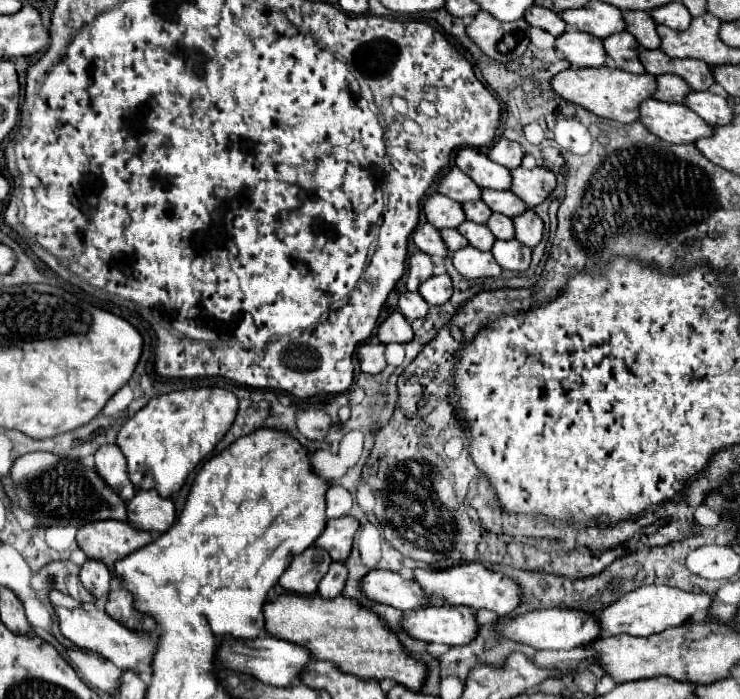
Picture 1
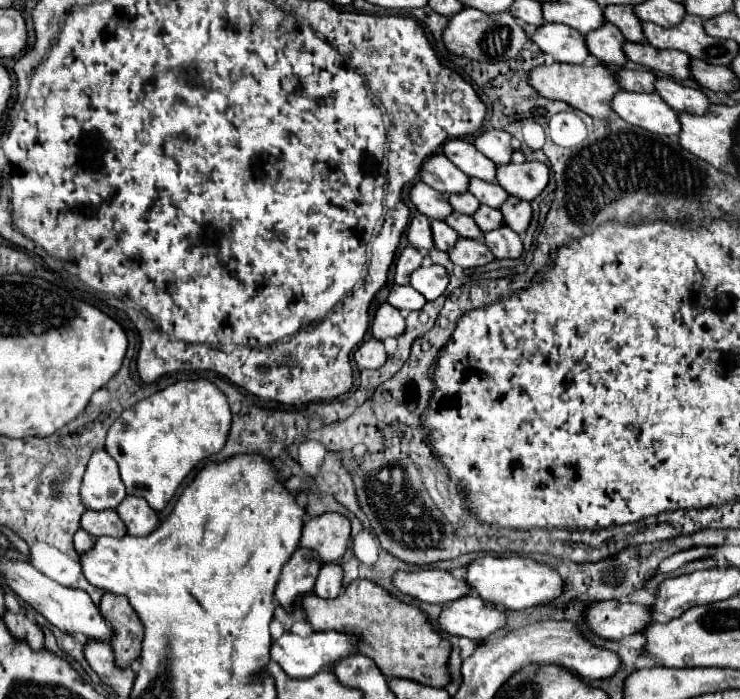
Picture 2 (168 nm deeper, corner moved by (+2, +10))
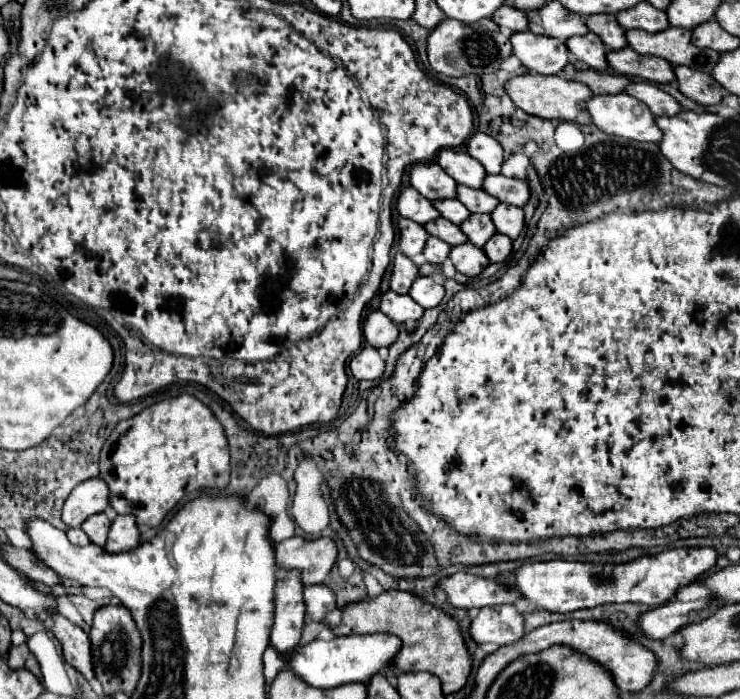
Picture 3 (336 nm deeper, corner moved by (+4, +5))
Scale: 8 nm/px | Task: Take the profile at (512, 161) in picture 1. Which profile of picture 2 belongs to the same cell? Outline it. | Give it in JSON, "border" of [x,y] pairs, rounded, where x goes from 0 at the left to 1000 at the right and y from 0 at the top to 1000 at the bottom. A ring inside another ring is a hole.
{"border":[[[655,186],[642,197],[642,209],[647,217],[653,217],[658,226],[664,226],[672,237],[691,232],[691,195],[680,186]]]}

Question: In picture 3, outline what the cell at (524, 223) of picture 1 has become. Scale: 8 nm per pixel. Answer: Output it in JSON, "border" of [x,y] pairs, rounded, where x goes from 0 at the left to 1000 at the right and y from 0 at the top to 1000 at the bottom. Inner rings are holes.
{"border":[[[674,290],[672,299],[664,305],[664,313],[666,313],[672,330],[691,342],[699,342],[707,328],[707,299],[704,296]]]}

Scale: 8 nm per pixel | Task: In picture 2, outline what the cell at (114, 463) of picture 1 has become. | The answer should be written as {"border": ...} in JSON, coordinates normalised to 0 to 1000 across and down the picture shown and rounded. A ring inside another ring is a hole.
{"border":[[[134,644],[123,652],[107,710],[109,721],[120,730],[155,727],[172,710],[158,664],[150,658],[150,652],[145,652],[142,644]]]}

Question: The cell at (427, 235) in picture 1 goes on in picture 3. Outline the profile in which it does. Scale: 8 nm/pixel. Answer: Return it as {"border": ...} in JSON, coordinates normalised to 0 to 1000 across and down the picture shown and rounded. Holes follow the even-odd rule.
{"border":[[[539,313],[539,353],[550,368],[569,362],[577,342],[580,333],[574,333],[574,325],[564,322],[561,316]]]}

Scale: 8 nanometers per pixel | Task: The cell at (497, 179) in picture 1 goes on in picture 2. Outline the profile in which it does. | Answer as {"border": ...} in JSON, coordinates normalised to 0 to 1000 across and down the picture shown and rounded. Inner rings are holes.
{"border":[[[615,197],[615,200],[604,200],[599,209],[599,220],[623,243],[628,246],[634,255],[650,255],[655,260],[666,260],[669,258],[669,235],[664,235],[664,229],[658,229],[658,223],[653,223],[636,203]]]}

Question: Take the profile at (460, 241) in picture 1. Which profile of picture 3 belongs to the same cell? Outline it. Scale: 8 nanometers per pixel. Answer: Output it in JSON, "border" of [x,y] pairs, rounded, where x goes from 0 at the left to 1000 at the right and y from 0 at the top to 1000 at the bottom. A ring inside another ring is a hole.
{"border":[[[580,339],[572,365],[574,365],[574,371],[577,371],[580,376],[596,379],[596,376],[607,368],[607,359],[609,359],[609,351],[607,351],[607,348],[596,345],[593,339]]]}

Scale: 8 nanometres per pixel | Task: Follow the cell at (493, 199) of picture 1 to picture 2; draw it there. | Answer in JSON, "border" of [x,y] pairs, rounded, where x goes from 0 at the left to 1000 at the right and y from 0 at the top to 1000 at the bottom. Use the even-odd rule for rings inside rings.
{"border":[[[647,255],[634,258],[634,275],[650,289],[664,298],[677,298],[677,292],[688,283],[688,278],[672,260],[653,260]]]}

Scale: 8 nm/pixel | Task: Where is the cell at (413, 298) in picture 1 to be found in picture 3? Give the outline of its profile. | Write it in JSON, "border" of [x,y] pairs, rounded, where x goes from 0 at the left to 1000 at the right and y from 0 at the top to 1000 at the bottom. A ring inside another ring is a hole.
{"border":[[[523,416],[515,425],[515,445],[534,462],[547,462],[564,459],[574,442],[564,436],[553,422],[536,422],[534,416]]]}

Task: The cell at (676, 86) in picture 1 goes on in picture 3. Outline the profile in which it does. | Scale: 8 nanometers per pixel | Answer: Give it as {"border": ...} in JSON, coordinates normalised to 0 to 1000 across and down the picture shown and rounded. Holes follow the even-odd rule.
{"border":[[[791,99],[777,107],[777,116],[785,116],[799,124],[804,136],[823,136],[823,133],[842,133],[847,122],[853,122],[853,113],[842,107],[826,107],[826,104],[809,104],[804,99]]]}

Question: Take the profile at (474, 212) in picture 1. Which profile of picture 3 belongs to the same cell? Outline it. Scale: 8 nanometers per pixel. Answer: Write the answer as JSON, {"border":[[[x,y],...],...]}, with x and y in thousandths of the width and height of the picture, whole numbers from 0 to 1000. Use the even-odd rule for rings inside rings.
{"border":[[[593,285],[593,288],[585,288],[585,293],[596,305],[596,310],[601,310],[609,319],[618,319],[618,322],[623,322],[636,308],[634,299],[618,285]]]}

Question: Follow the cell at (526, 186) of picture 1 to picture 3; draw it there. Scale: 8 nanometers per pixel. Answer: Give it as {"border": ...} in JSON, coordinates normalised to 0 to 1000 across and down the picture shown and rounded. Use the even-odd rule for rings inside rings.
{"border":[[[658,250],[653,270],[658,276],[664,276],[666,282],[672,282],[677,290],[688,290],[696,296],[707,296],[718,276],[715,276],[715,262],[707,256],[696,256],[696,253],[682,253],[682,250]]]}

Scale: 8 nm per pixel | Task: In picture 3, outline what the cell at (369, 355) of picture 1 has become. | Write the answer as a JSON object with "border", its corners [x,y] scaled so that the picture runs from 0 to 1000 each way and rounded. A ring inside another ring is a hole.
{"border":[[[493,494],[482,508],[477,508],[472,525],[482,542],[512,542],[520,531],[520,516],[507,496]]]}

